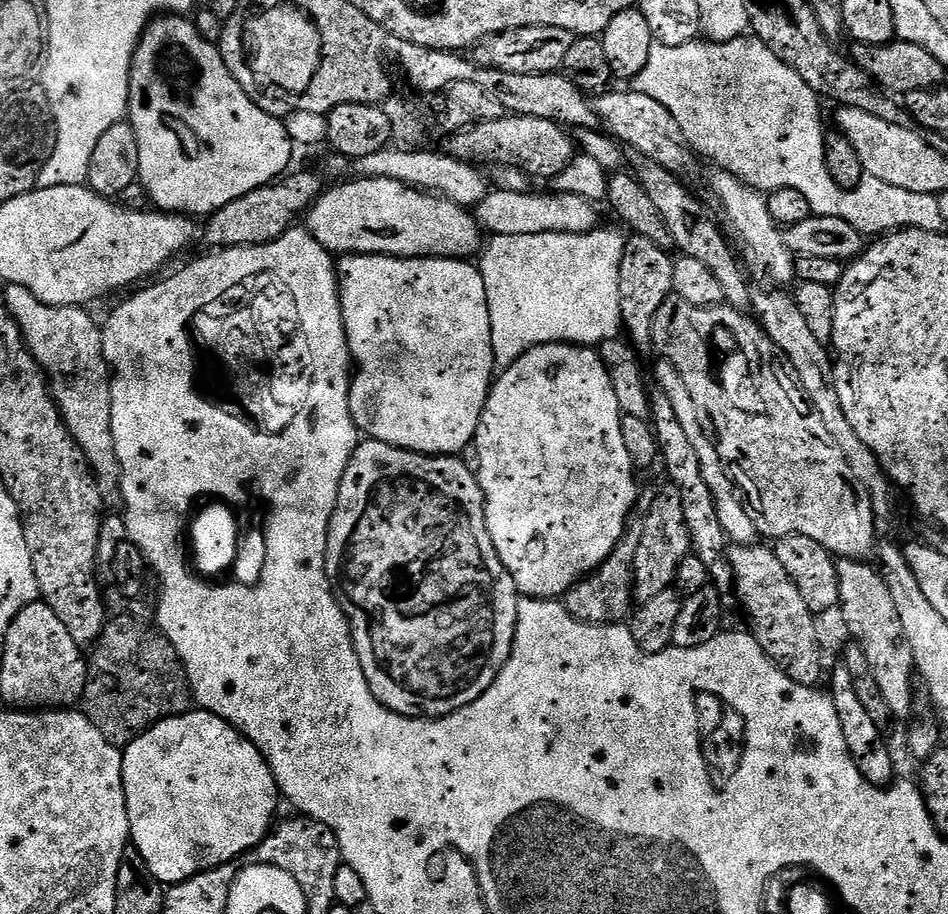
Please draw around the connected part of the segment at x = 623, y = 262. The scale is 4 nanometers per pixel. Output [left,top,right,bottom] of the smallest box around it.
[618,234,674,346]

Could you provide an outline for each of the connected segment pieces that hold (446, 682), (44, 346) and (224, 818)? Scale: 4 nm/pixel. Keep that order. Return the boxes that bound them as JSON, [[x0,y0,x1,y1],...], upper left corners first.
[[324,438,521,714],[2,283,112,442],[122,710,281,886]]

